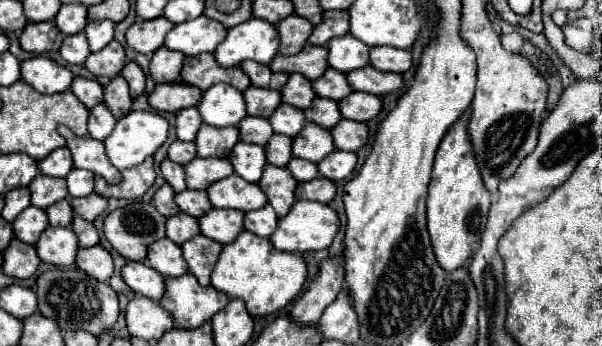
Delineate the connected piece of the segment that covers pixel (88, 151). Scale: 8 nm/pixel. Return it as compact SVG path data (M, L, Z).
M59 125L57 131L67 139L67 149L71 151L73 165L77 169L87 169L95 175L101 175L107 183L121 181L121 173L109 163L109 159L105 155L103 141L97 141L91 137L77 137L65 125Z

